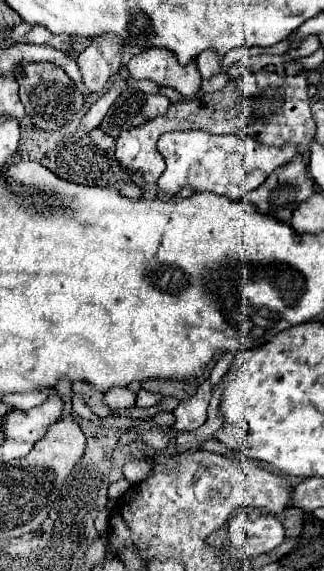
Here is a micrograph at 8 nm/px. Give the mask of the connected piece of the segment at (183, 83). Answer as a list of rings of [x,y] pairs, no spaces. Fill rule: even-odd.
[[[147,49],[133,55],[127,63],[127,71],[133,79],[149,79],[161,87],[173,87],[183,97],[197,95],[203,81],[195,61],[179,65],[177,55],[169,53],[169,49]]]

